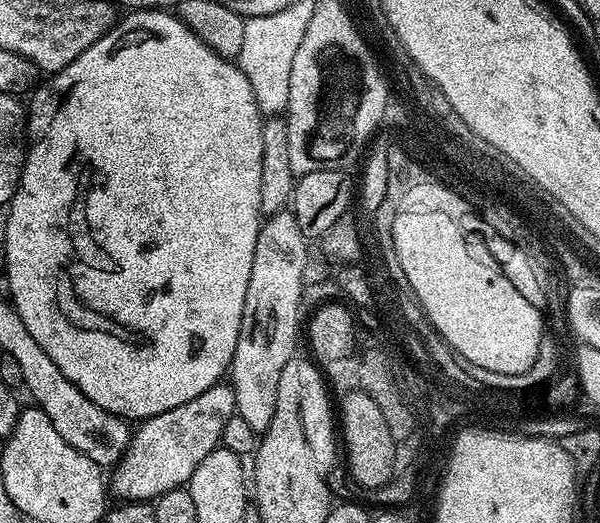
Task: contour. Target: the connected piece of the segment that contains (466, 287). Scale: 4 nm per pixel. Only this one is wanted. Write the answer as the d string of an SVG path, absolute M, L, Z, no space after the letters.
M441 214L433 216L401 216L398 225L391 226L391 242L404 278L410 284L419 307L425 312L431 327L444 339L467 365L496 371L504 375L516 375L528 371L538 356L544 335L539 305L524 298L512 282L497 267L489 268L470 253L463 237L463 229L455 230Z

